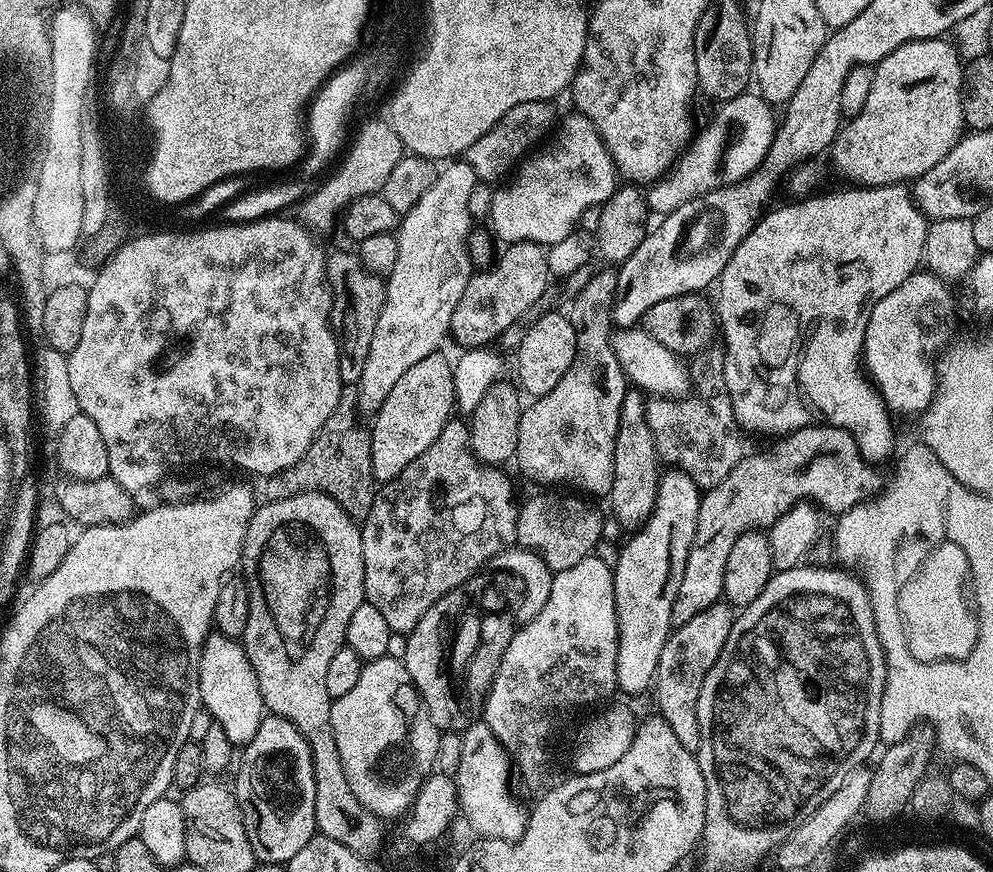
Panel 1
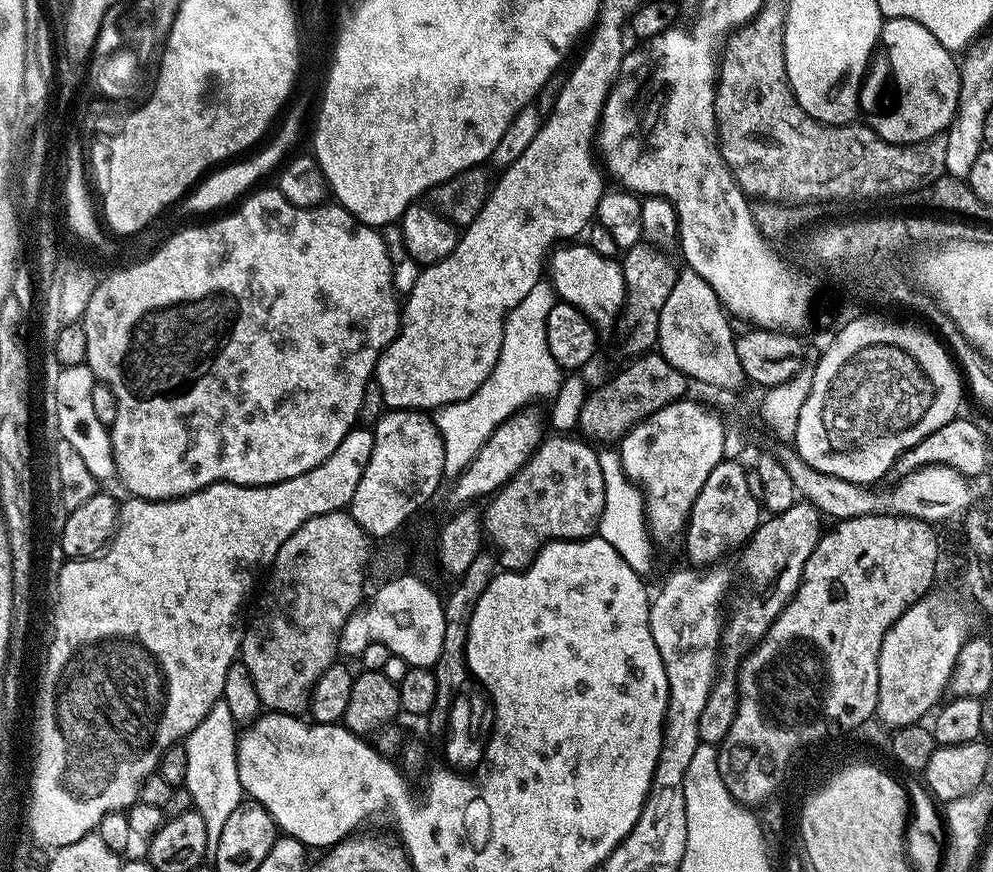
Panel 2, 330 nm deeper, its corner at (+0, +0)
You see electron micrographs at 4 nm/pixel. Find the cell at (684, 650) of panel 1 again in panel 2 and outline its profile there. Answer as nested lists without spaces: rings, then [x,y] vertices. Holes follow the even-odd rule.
[[[797,502],[790,506],[790,510],[769,515],[743,545],[739,553],[740,569],[736,576],[734,572],[734,583],[726,600],[726,619],[720,633],[716,676],[712,679],[706,706],[702,706],[702,716],[698,718],[700,743],[718,746],[726,738],[730,722],[734,722],[736,717],[736,674],[740,671],[741,659],[756,647],[795,594],[806,562],[820,541],[820,521],[822,515],[814,505]]]

